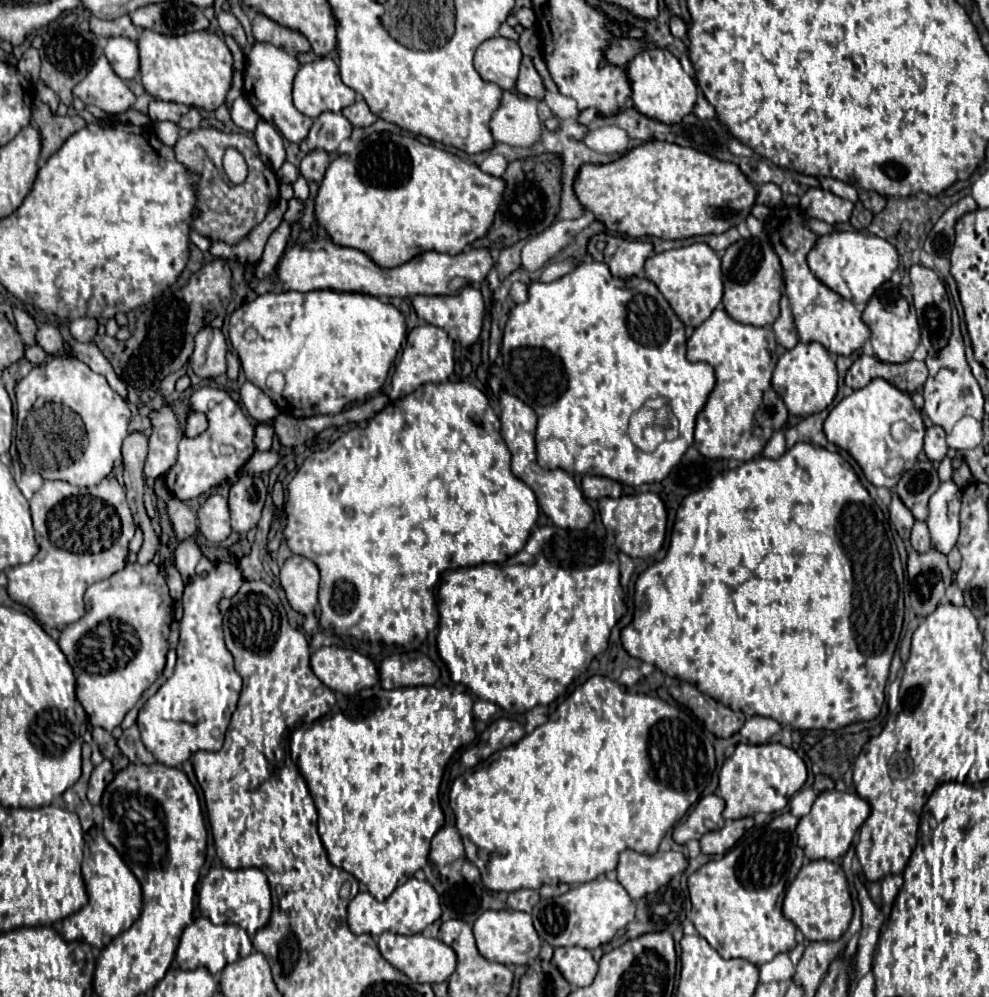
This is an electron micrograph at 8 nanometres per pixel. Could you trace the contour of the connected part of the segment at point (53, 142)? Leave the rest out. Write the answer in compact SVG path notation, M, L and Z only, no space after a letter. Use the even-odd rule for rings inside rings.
M36 100L32 106L32 118L40 128L40 144L42 152L40 158L48 160L74 132L86 126L82 116L58 116L50 110L48 104Z

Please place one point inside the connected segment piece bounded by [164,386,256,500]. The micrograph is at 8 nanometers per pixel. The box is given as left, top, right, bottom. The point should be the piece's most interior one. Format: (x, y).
(211, 459)

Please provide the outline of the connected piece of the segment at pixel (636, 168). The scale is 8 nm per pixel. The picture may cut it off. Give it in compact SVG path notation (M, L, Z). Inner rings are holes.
M670 142L640 144L608 164L582 164L574 180L574 192L584 210L592 212L608 230L626 234L630 238L658 236L664 240L722 234L728 228L742 224L756 202L756 186L752 186L748 178L740 174L738 166Z

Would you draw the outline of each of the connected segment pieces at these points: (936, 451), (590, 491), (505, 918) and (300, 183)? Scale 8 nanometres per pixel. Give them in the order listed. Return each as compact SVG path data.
M930 426L924 436L924 452L930 460L942 460L948 452L946 444L946 432L940 426Z
M584 476L582 478L582 492L586 498L620 498L624 494L624 486L618 482L612 482L610 478L602 478L602 476Z
M486 910L476 922L474 922L474 938L480 954L498 964L506 966L518 966L528 964L540 954L540 938L532 926L532 916L518 910Z
M299 173L297 180L293 183L294 197L304 203L309 197L309 184Z

